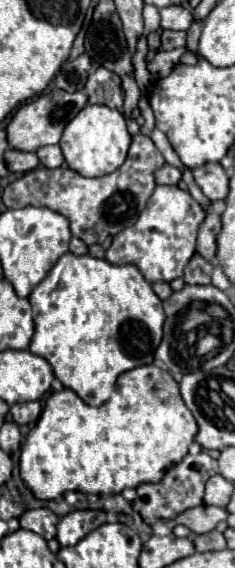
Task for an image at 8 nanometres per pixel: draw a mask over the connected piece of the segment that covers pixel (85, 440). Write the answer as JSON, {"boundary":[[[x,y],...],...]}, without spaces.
{"boundary":[[[140,365],[122,373],[110,399],[98,407],[86,405],[72,389],[52,393],[46,399],[38,423],[30,429],[22,445],[20,475],[38,499],[60,499],[66,491],[114,495],[122,493],[126,487],[160,481],[166,469],[174,463],[180,463],[180,459],[188,453],[196,433],[198,423],[184,405],[174,377],[158,365]]]}

